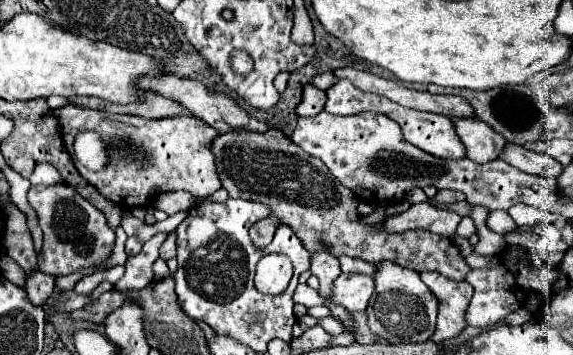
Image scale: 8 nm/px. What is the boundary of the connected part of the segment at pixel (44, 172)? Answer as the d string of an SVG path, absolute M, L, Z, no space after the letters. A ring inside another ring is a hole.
M42 163L42 165L38 165L38 167L34 169L34 173L30 175L30 183L33 185L44 184L51 186L63 183L63 179L52 165Z

